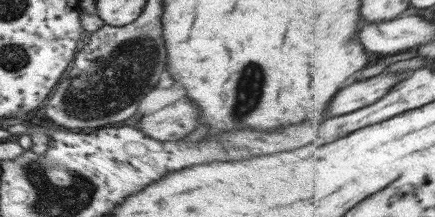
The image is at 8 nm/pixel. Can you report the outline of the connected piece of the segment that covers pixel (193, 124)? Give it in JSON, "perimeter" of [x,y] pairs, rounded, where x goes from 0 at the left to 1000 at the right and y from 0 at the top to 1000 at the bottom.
{"perimeter":[[[428,447],[331,530],[313,590],[356,645],[414,645],[455,585],[457,502]]]}

